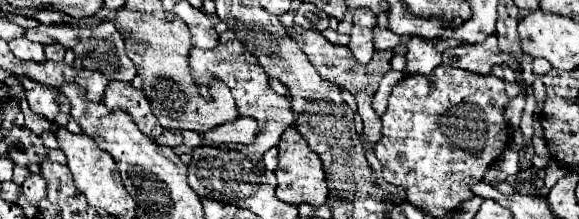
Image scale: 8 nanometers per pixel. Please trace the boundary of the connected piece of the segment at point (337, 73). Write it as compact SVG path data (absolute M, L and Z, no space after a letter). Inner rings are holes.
M286 28L288 36L292 40L298 42L298 46L302 48L302 52L308 56L310 64L318 70L318 74L336 84L338 88L342 90L348 90L354 98L356 98L356 104L358 104L358 114L362 116L364 120L364 138L368 142L368 148L374 150L374 146L378 144L380 140L380 134L382 134L382 124L380 124L380 118L374 118L374 110L372 110L372 98L378 90L378 84L382 80L382 76L388 72L388 66L390 66L390 56L388 54L382 54L382 52L376 52L376 56L368 62L368 64L360 64L348 46L334 46L330 44L320 32L296 32L294 28Z

